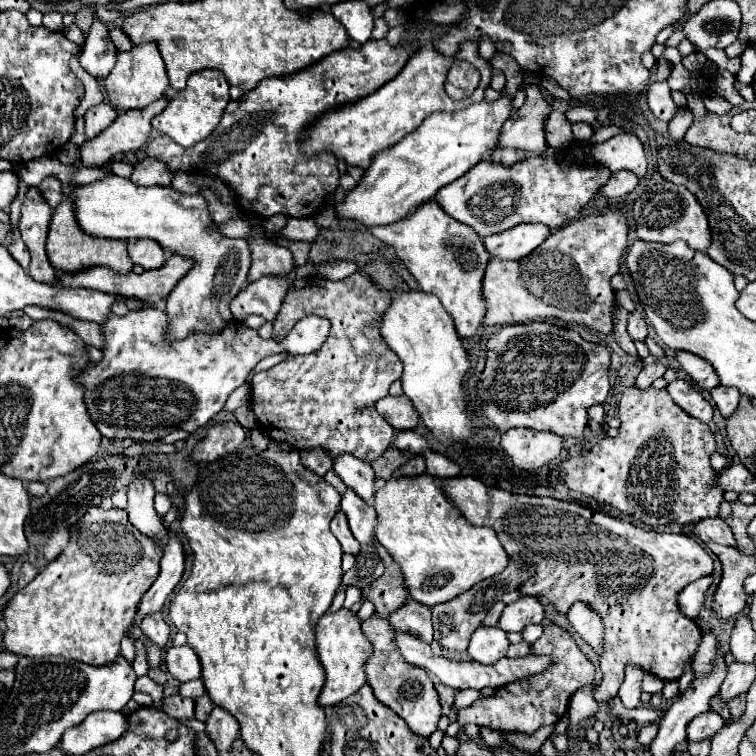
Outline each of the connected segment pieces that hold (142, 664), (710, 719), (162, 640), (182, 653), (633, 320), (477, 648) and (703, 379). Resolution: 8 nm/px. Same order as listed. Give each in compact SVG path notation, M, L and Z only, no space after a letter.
M141 640L135 642L135 650L137 650L137 656L135 656L135 660L133 660L131 666L133 666L133 670L135 670L137 676L143 676L143 674L147 674L149 666L147 666L147 656L145 656L145 646L143 646Z
M703 712L703 714L695 716L689 722L689 726L687 726L687 738L691 742L713 738L725 724L727 724L725 718L721 718L717 712Z
M155 612L155 614L151 614L151 616L145 616L145 618L141 620L141 626L139 626L139 628L145 632L145 636L147 636L149 640L153 640L155 644L159 644L161 648L167 646L171 630L169 630L167 622L163 620L163 614L161 614L161 612Z
M169 646L165 652L165 664L169 676L179 682L201 678L201 664L191 646Z
M637 310L629 314L627 332L629 332L629 336L633 340L645 340L647 338L647 322L645 322L645 318Z
M479 626L473 632L471 642L469 642L469 654L479 664L497 662L499 658L503 658L507 654L507 648L509 648L507 634L497 626L493 626L493 628Z
M679 350L675 354L679 366L697 382L697 386L701 386L703 390L711 390L719 384L719 378L717 378L717 372L711 368L711 364L707 364L703 358L691 354L691 352L683 352Z

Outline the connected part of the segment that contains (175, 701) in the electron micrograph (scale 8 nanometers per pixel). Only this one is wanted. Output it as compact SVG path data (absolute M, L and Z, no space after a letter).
M165 698L163 712L171 718L193 718L195 702L191 698Z

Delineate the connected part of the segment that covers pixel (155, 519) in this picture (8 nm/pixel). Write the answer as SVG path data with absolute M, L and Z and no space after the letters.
M137 474L127 488L127 514L129 522L139 528L145 536L159 540L161 544L167 544L167 530L159 518L159 514L153 508L153 496L155 488L153 482L141 474Z

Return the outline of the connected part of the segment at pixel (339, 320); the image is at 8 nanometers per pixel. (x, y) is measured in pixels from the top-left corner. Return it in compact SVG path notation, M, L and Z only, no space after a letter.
M359 272L337 282L321 276L309 276L307 280L303 282L299 280L291 286L273 324L273 338L283 340L289 334L289 330L303 316L309 314L327 318L331 322L331 334L319 352L311 356L289 356L281 364L265 372L253 374L251 408L257 416L257 422L261 424L263 432L269 438L291 444L299 450L323 448L331 458L337 458L339 454L351 454L365 462L373 462L377 456L381 456L387 450L387 446L395 436L395 430L387 424L383 416L377 414L375 402L387 396L389 386L401 378L401 370L403 370L399 358L395 356L395 352L391 352L391 348L387 348L387 344L383 344L383 338L379 334L379 324L389 304L391 304L391 292L379 290L369 276L363 276Z

